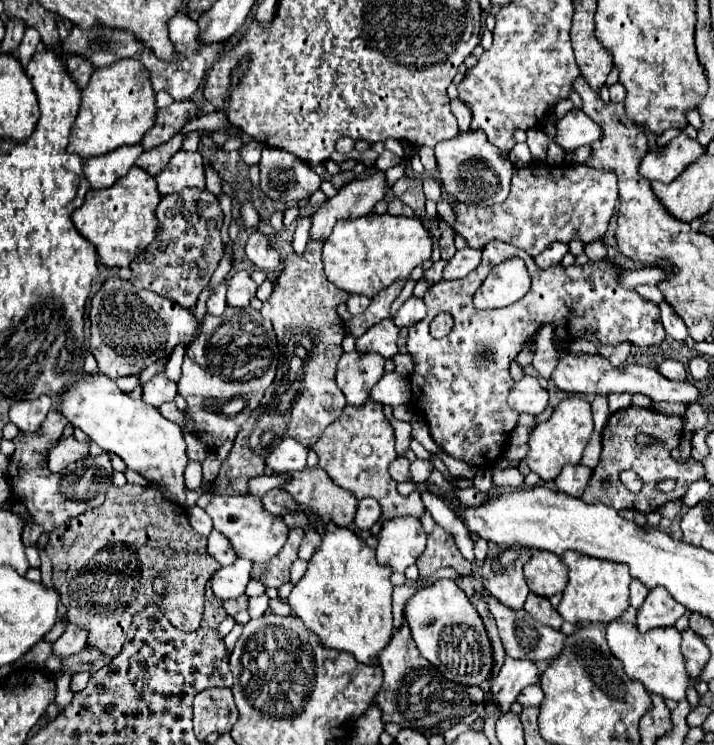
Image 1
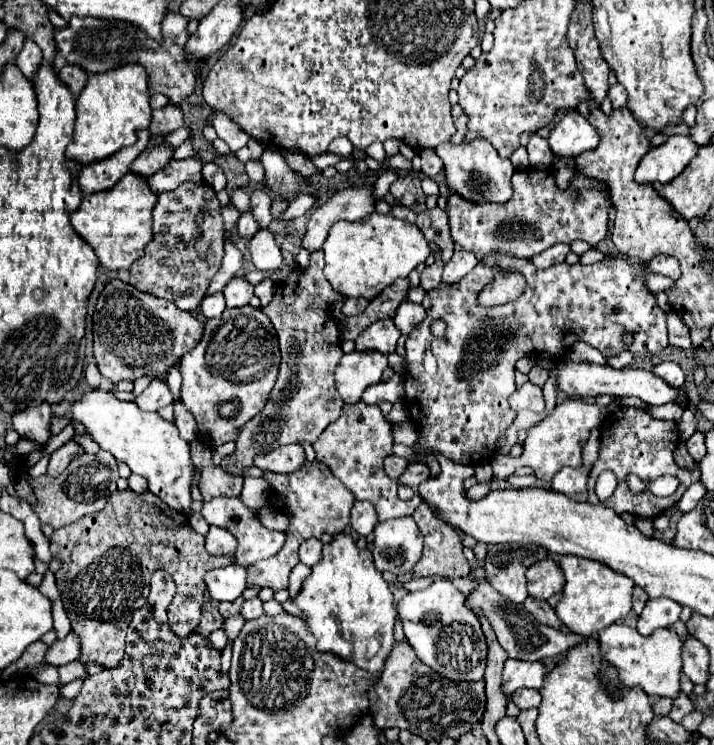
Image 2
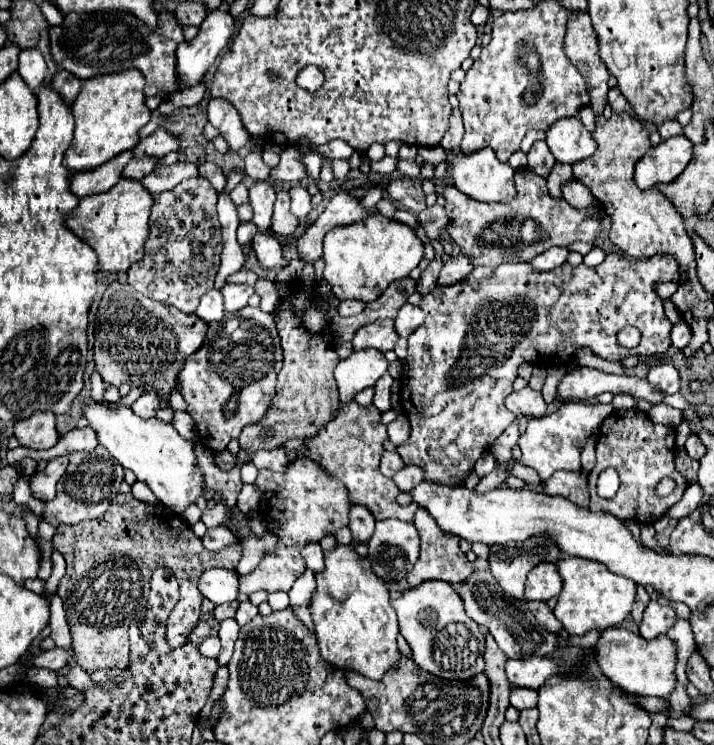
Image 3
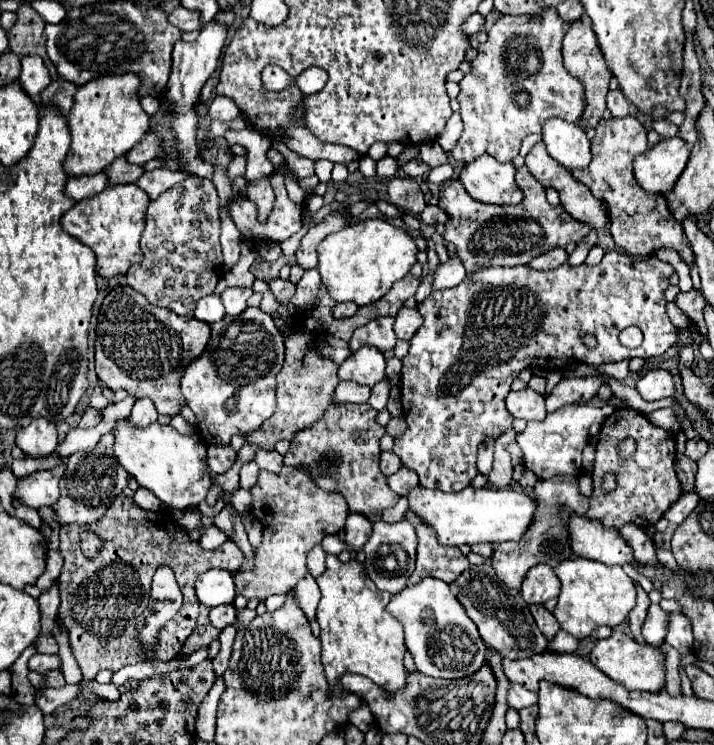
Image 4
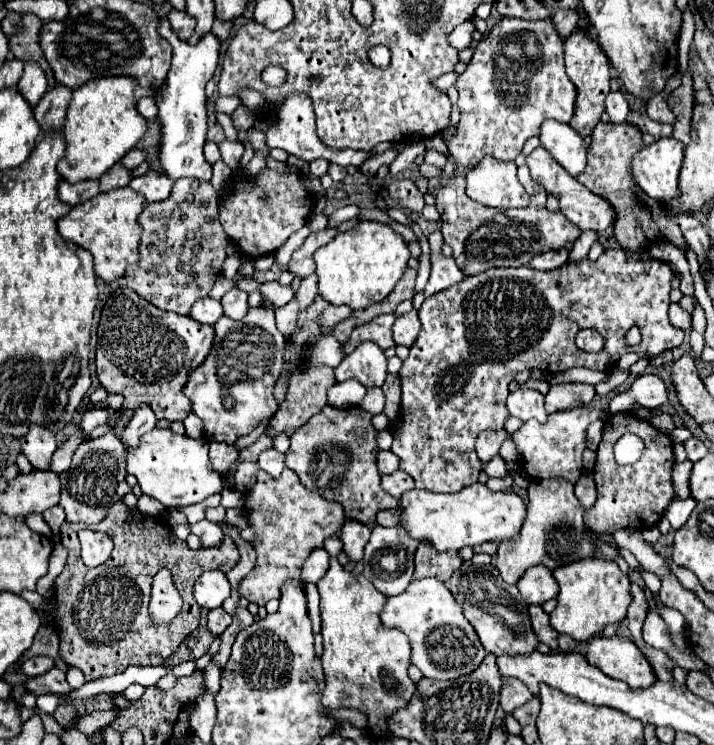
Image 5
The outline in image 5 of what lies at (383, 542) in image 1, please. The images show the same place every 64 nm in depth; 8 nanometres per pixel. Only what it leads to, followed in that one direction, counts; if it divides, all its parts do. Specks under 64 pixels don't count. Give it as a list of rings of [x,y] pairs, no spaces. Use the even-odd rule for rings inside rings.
[[[376,524],[372,530],[372,538],[368,540],[368,544],[364,548],[362,574],[386,596],[396,596],[396,594],[404,592],[412,580],[416,546],[418,546],[418,540],[414,540],[406,528],[402,528],[402,526],[384,528],[384,526]]]

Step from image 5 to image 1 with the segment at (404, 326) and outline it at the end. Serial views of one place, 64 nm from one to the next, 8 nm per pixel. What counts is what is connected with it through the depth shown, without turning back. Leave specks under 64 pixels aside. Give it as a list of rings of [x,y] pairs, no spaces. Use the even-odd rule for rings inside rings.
[[[410,296],[398,310],[398,314],[394,316],[394,324],[398,328],[404,328],[404,326],[412,326],[416,322],[420,322],[422,318],[426,316],[426,304],[422,298],[418,296]]]

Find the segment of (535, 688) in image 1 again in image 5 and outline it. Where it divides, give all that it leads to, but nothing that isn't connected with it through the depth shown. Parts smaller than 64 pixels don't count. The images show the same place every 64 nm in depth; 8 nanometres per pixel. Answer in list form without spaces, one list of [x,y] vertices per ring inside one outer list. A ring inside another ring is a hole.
[[[504,680],[502,686],[502,694],[500,694],[500,708],[510,714],[512,710],[524,706],[526,702],[530,702],[534,696],[528,692],[528,688],[524,688],[524,684],[520,684],[520,680]]]

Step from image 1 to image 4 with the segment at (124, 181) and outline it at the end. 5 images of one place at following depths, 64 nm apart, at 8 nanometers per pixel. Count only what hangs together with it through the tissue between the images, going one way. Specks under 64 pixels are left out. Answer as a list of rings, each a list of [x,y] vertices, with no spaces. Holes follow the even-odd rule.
[[[114,184],[88,200],[80,200],[62,216],[60,224],[64,232],[72,234],[74,238],[82,240],[82,244],[94,250],[96,272],[110,278],[116,274],[124,274],[132,264],[138,264],[142,260],[140,236],[146,226],[144,216],[148,204],[148,194],[142,192],[142,188],[138,188],[136,184]]]

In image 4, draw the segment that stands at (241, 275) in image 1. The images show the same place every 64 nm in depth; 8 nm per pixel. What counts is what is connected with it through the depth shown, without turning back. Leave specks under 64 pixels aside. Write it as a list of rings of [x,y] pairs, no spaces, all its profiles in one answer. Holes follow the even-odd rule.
[[[226,288],[222,292],[222,302],[228,316],[238,316],[246,308],[246,300],[252,296],[252,288]]]

